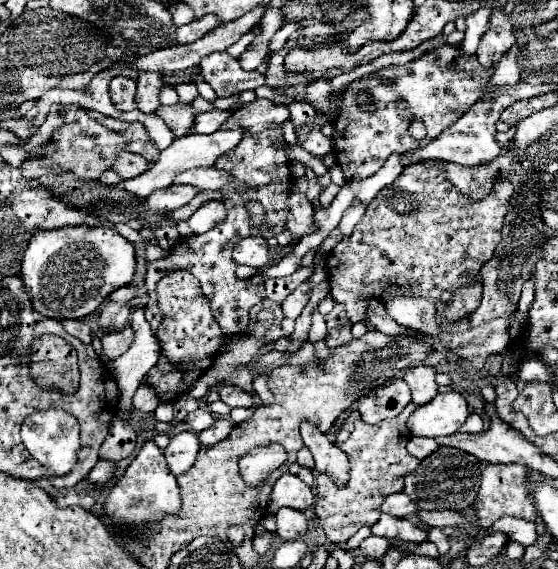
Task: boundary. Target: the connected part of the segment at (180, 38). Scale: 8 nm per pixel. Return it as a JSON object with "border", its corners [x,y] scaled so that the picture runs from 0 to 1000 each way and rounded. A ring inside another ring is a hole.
{"border":[[[366,28],[362,35],[351,35],[351,39],[341,39],[333,46],[323,46],[319,49],[319,63],[315,63],[315,77],[319,81],[344,77],[355,67],[362,67],[369,56],[384,53],[387,46],[391,46],[391,32],[387,28]]]}

